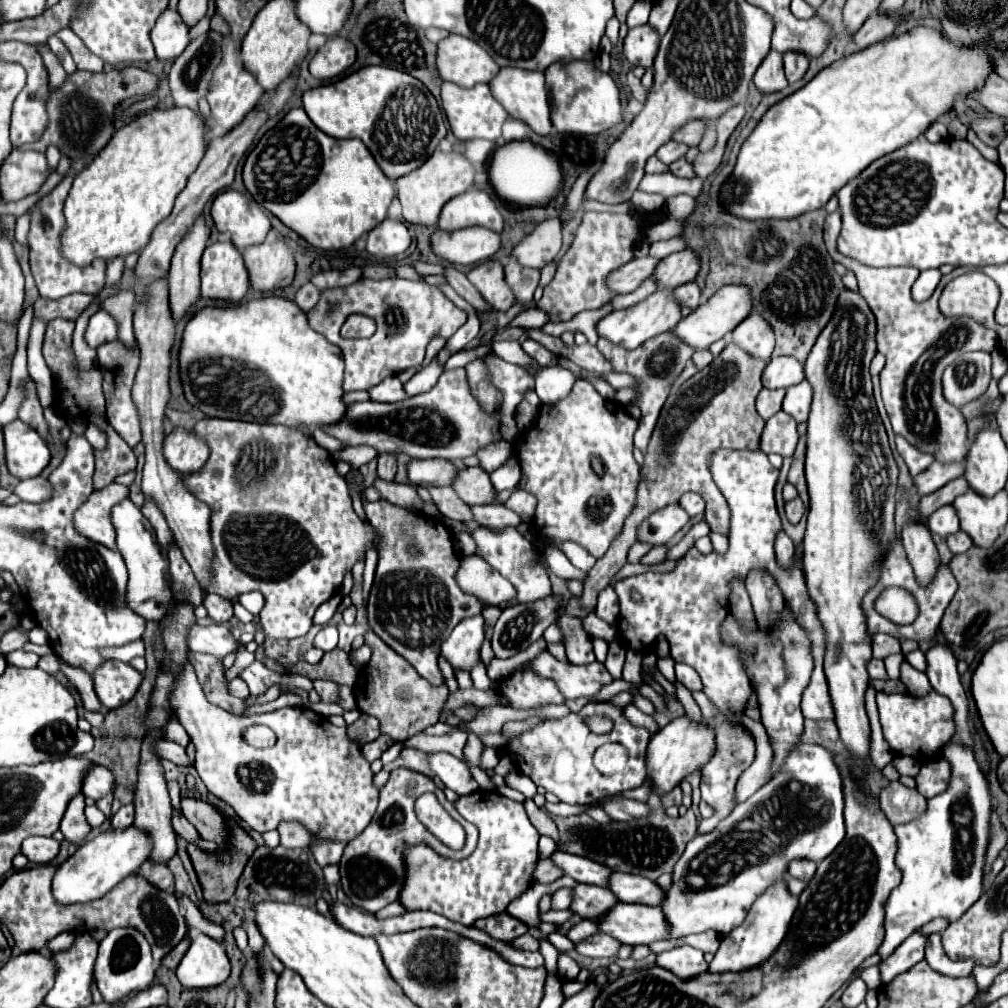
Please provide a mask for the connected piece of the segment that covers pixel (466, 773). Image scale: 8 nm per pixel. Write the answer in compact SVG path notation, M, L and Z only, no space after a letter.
M428 753L432 777L438 777L448 789L458 795L468 795L478 789L478 783L470 775L470 769L450 753Z

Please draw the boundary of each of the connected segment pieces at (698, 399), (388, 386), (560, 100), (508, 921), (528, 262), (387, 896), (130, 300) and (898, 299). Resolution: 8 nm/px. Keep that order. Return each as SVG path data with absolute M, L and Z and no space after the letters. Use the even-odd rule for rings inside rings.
M728 343L724 351L718 357L714 357L714 361L708 367L698 371L694 377L684 381L678 387L678 391L672 391L668 395L660 411L656 429L652 431L648 449L644 453L636 509L632 509L628 521L624 521L624 529L620 537L612 541L612 549L608 549L608 555L600 557L588 573L582 597L572 597L566 605L568 613L582 619L596 607L598 593L628 561L628 549L636 543L636 529L640 527L640 521L644 521L644 517L650 517L654 511L666 505L678 503L680 495L686 491L696 491L706 499L706 511L712 511L712 515L706 515L706 523L714 533L728 535L730 509L724 495L712 481L712 475L708 471L708 455L726 445L752 451L760 449L760 433L764 429L764 419L756 413L754 401L762 391L760 375L764 367L766 361L748 355L734 343Z
M388 377L380 385L370 389L370 399L380 401L380 403L396 403L404 397L408 397L408 395L404 393L404 385L400 383L398 377Z
M592 61L554 63L544 71L546 87L550 91L550 119L560 133L602 133L622 121L620 91L608 73L594 67Z
M498 913L496 917L486 917L474 923L478 929L484 929L488 935L502 939L502 941L514 941L516 937L524 935L528 931L528 925L510 913Z
M546 219L534 227L512 251L524 267L542 269L550 263L562 247L562 225L560 219Z
M398 767L390 773L388 783L380 789L380 805L378 805L370 825L364 829L364 833L360 837L350 841L344 849L344 855L342 855L342 861L340 861L342 891L346 893L346 897L356 907L360 907L368 913L376 913L382 907L386 907L388 903L396 901L398 895L400 895L400 889L404 887L404 849L418 845L418 843L426 843L436 853L440 853L440 857L464 859L476 849L476 841L478 841L478 829L472 823L468 823L464 817L460 817L454 803L450 803L446 799L444 791L440 787L436 787L432 777ZM424 793L434 793L438 797L438 801L442 801L442 807L464 827L464 831L466 831L464 849L460 849L460 851L448 849L418 821L412 805Z
M120 291L114 297L108 297L102 303L102 309L106 309L108 313L114 315L114 319L118 321L118 339L124 341L126 345L136 343L134 341L134 331L132 331L132 313L134 313L134 291Z
M834 211L826 217L824 223L824 243L830 257L844 267L856 271L858 291L868 301L876 323L876 345L878 353L886 357L886 365L880 373L882 399L888 411L894 433L906 437L920 451L932 453L938 461L962 461L968 453L968 437L966 437L966 419L960 409L944 401L942 395L942 373L944 369L958 359L966 351L988 351L998 349L998 335L992 329L962 329L962 319L958 319L958 341L956 341L956 319L946 317L938 309L938 297L948 281L954 277L976 271L976 267L956 267L950 275L944 275L934 295L928 301L916 303L910 295L914 281L918 279L916 269L908 267L868 267L860 265L860 261L852 261L844 257L836 249L836 239L840 235L840 211Z

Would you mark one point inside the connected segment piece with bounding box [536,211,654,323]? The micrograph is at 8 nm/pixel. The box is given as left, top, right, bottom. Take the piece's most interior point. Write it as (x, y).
(604, 241)

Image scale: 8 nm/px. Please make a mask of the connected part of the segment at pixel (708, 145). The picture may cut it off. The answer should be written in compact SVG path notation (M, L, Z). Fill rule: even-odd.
M704 121L706 125L708 125L708 133L704 135L704 139L702 139L702 143L698 145L698 149L700 151L710 151L712 147L714 147L714 143L716 143L716 133L714 133L714 121Z

